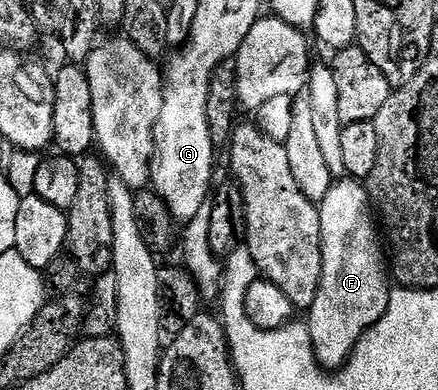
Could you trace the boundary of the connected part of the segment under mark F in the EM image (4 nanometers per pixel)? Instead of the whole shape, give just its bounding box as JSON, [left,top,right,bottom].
[309,179,393,371]

